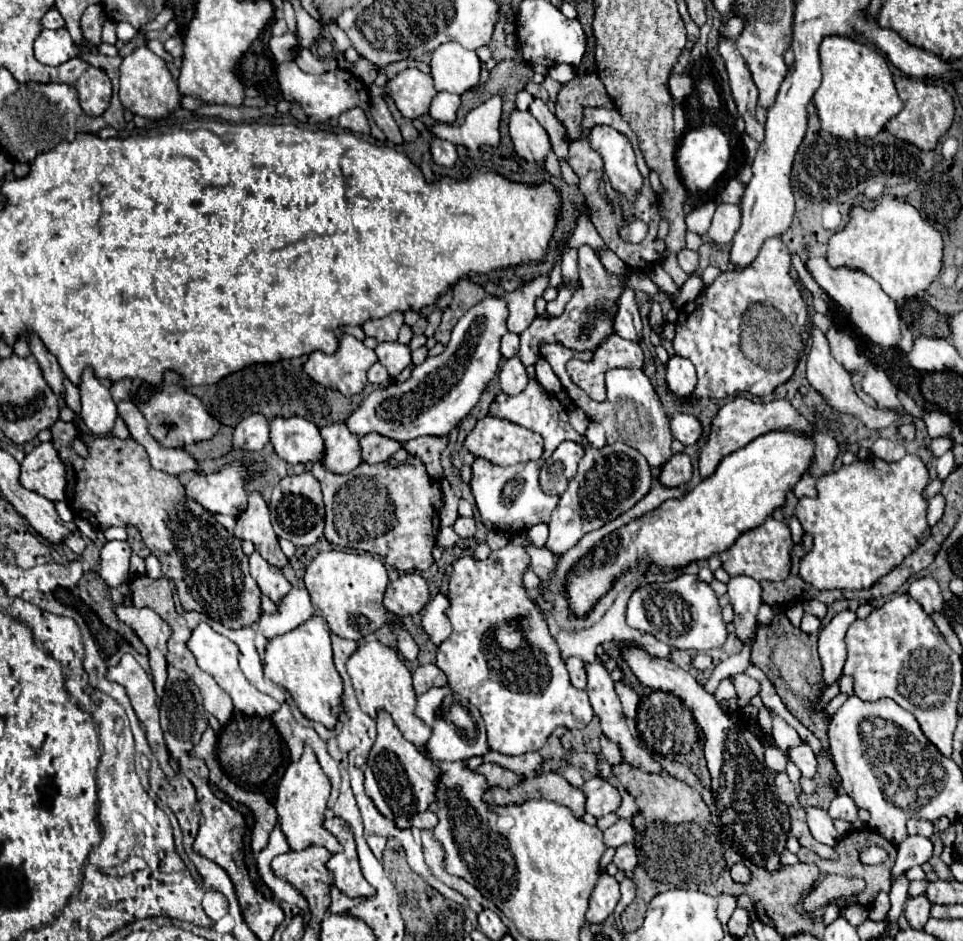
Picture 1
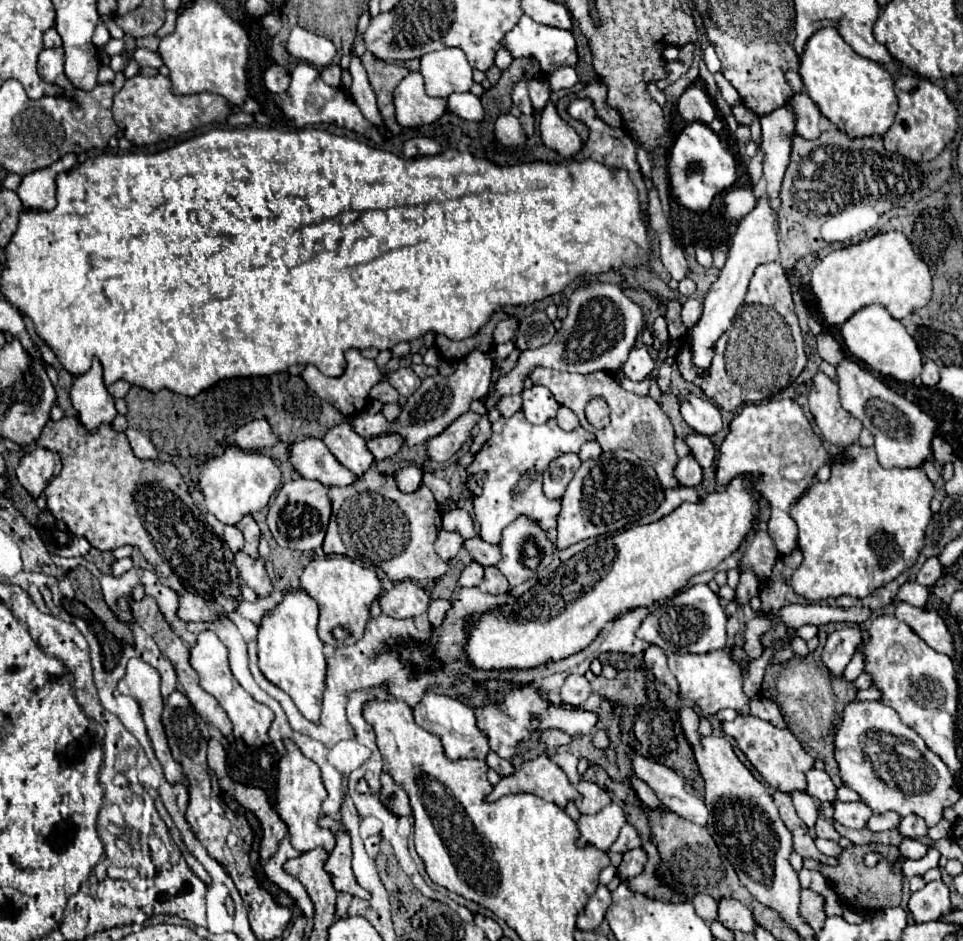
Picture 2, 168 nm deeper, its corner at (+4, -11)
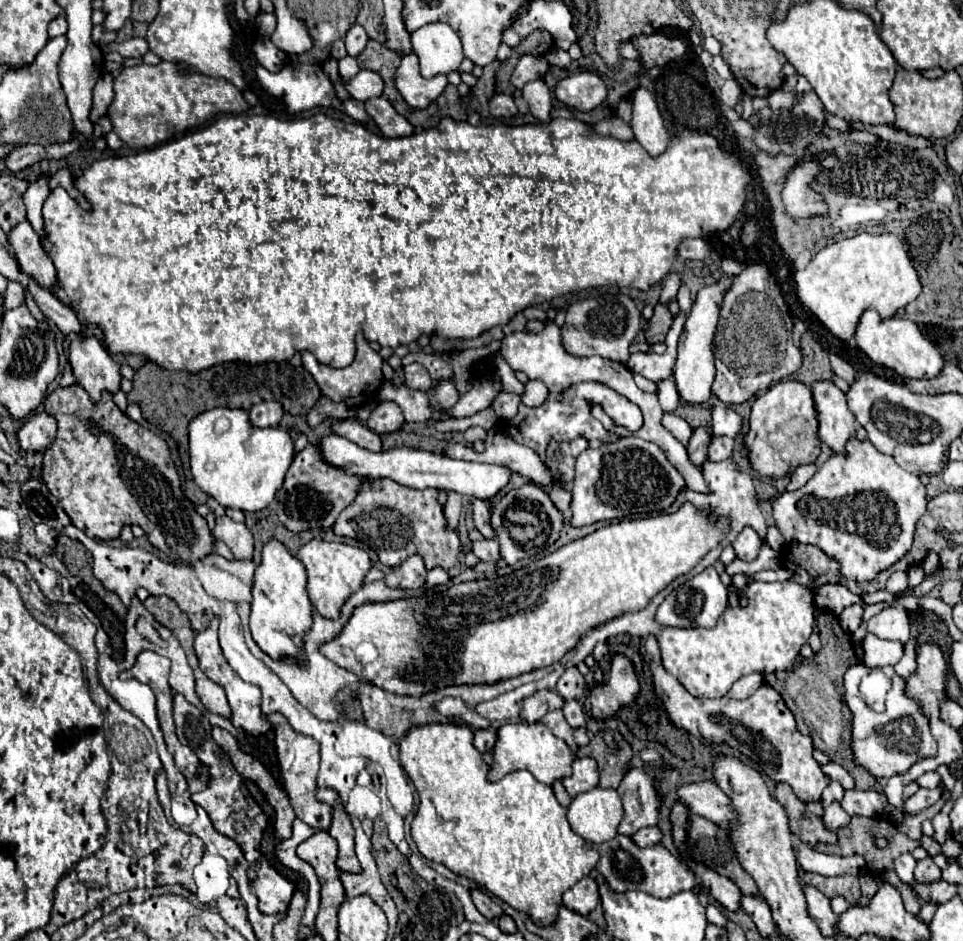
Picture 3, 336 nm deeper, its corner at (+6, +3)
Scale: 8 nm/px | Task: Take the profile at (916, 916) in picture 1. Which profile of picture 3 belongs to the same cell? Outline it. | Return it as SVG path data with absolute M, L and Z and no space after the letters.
M931 858L919 860L915 868L915 882L939 882L941 880L941 870L935 866Z

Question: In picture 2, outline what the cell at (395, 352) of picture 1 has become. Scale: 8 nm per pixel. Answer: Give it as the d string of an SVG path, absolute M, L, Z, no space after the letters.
M399 368L387 380L403 398L409 398L421 386L421 378L411 368Z

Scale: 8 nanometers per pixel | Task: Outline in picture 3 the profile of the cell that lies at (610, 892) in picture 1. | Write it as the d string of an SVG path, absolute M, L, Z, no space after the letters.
M591 876L581 878L573 888L569 888L563 894L563 906L581 916L587 916L597 904L599 904L597 882Z

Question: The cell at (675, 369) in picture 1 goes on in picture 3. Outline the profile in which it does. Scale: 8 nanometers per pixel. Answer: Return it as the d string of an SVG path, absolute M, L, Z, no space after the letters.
M711 406L711 432L717 436L731 436L741 428L741 416L729 406Z

